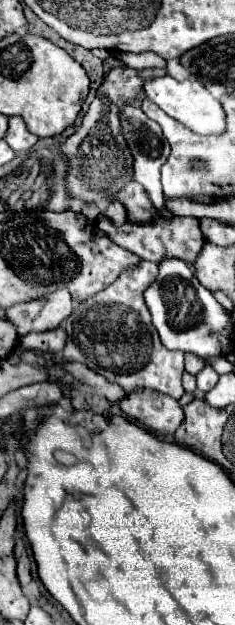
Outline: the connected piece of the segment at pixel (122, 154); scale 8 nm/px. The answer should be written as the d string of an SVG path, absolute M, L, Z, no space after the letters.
M117 66L99 86L87 114L83 116L81 126L73 136L65 140L65 146L63 146L63 154L67 156L69 168L71 168L67 178L67 190L71 198L93 202L101 210L105 210L105 206L109 204L109 198L117 194L127 182L131 182L133 158L125 138L121 136L117 112L119 112L119 106L127 104L137 96L137 92L141 92L141 82L149 76L153 76L151 68L135 70L127 66Z

